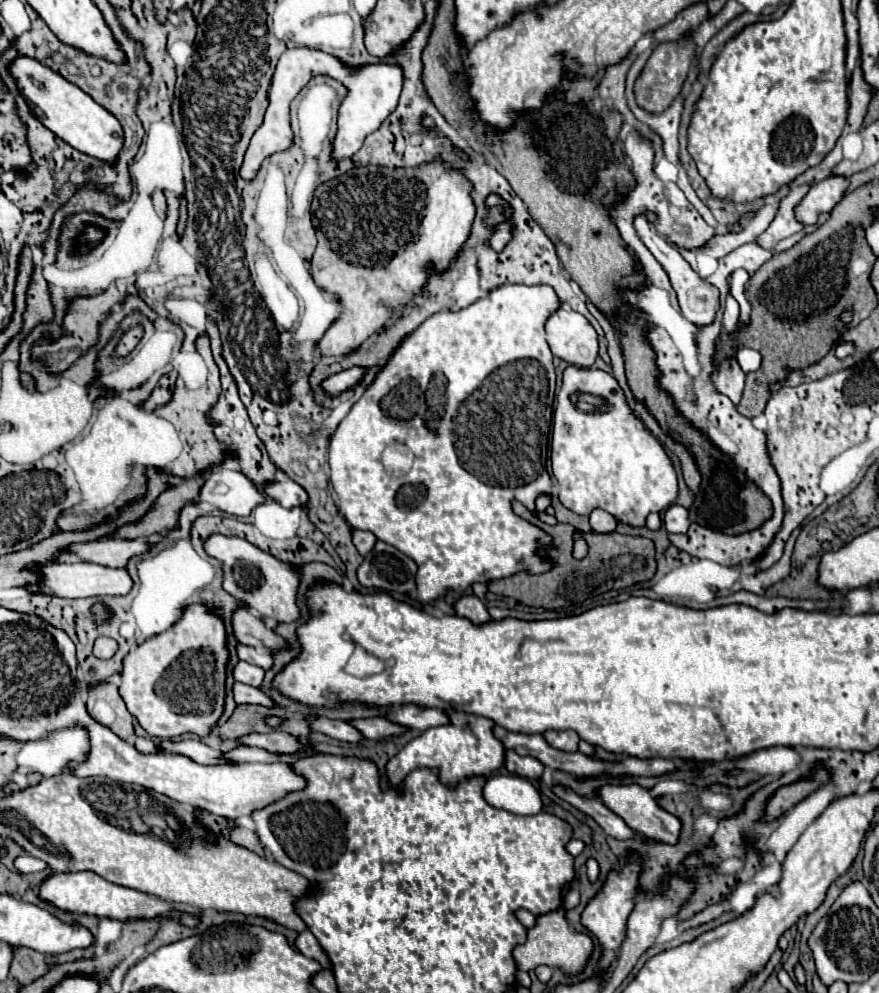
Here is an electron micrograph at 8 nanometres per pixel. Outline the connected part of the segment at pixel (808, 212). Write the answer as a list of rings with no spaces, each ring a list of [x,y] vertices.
[[[828,177],[810,187],[810,191],[796,205],[794,215],[802,225],[816,225],[818,217],[826,211],[832,211],[834,205],[842,199],[848,187],[846,177]]]

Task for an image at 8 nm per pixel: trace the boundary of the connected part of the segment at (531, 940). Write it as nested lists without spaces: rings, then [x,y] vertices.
[[[564,909],[552,911],[548,915],[540,915],[534,929],[528,929],[528,941],[514,949],[514,959],[520,971],[534,971],[538,965],[558,967],[564,975],[578,975],[584,971],[588,959],[592,957],[594,943],[586,933],[572,931],[572,927],[564,919]]]

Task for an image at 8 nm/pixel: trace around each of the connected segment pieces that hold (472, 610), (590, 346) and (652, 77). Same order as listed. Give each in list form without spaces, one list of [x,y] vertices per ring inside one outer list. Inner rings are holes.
[[[464,595],[464,597],[460,597],[458,603],[454,605],[454,609],[456,609],[456,613],[460,617],[470,619],[474,625],[484,625],[484,623],[488,623],[492,619],[488,615],[484,603],[476,595]]]
[[[568,305],[560,307],[546,323],[548,345],[554,357],[576,365],[592,367],[598,359],[598,333],[588,319]]]
[[[684,39],[682,43],[660,43],[654,49],[652,57],[648,59],[642,79],[636,81],[636,97],[640,105],[654,113],[664,111],[672,103],[672,99],[680,93],[692,65],[692,57],[694,57],[694,43],[690,39]]]

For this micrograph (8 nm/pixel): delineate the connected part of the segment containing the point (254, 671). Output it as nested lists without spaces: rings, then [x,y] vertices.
[[[240,661],[234,669],[234,679],[240,681],[240,683],[246,683],[246,685],[252,685],[256,689],[262,687],[262,681],[264,681],[264,669],[256,667],[256,665],[250,665],[246,661]]]

